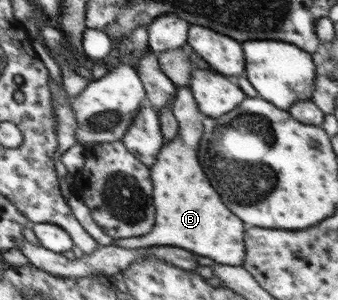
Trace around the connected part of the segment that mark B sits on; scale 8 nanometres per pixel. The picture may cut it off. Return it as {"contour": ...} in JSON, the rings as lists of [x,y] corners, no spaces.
{"contour":[[[177,87],[174,104],[172,105],[173,115],[178,121],[178,134],[172,140],[166,140],[159,150],[155,163],[150,167],[150,176],[152,179],[152,198],[156,207],[155,223],[152,230],[147,235],[141,237],[125,237],[125,239],[116,239],[113,245],[126,249],[141,249],[150,246],[171,246],[181,248],[198,256],[209,257],[213,261],[232,266],[242,266],[246,247],[244,242],[245,227],[239,217],[235,217],[219,199],[219,193],[209,185],[209,179],[203,173],[203,167],[197,159],[197,147],[199,139],[203,135],[203,114],[199,113],[195,98],[191,95],[189,87]]]}

